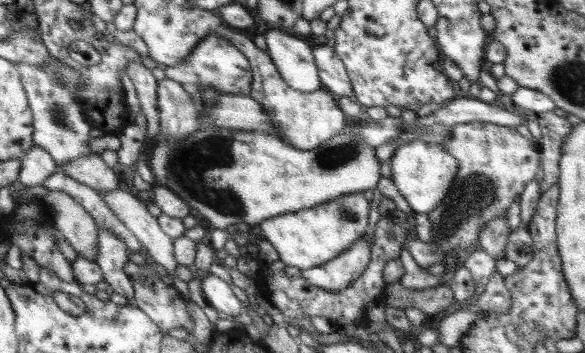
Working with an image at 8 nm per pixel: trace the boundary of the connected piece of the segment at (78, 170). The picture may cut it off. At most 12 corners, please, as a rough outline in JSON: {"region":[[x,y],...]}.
{"region":[[96,153],[65,162],[61,171],[97,192],[122,180]]}

